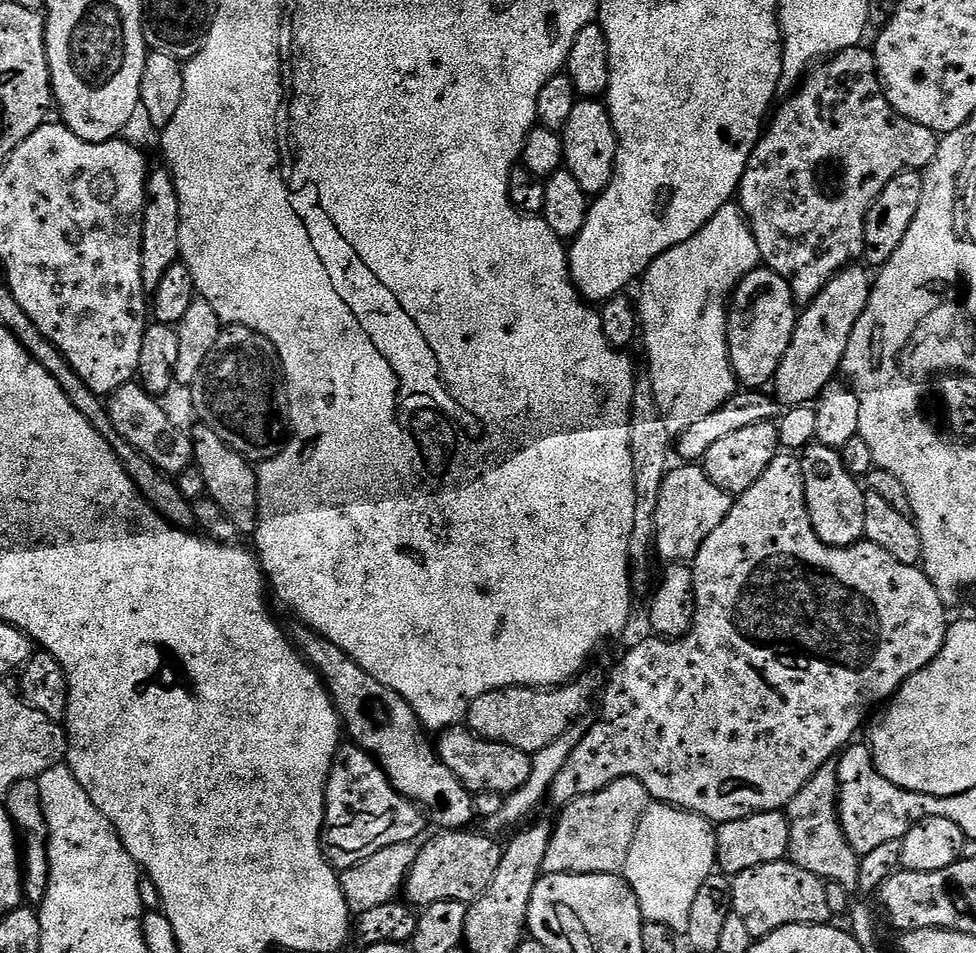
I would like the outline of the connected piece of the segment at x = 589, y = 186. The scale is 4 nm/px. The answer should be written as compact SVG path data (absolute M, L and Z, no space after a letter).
M596 98L581 99L570 114L570 122L562 133L564 138L564 163L567 171L578 178L578 184L589 197L595 198L608 189L616 172L616 155L620 153L620 142L608 113L607 103Z

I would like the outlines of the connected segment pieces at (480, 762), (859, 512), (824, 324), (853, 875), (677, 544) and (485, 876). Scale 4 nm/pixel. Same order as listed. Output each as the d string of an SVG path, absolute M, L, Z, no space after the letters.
M467 726L446 728L443 732L439 733L438 751L442 758L442 762L446 762L446 766L450 766L450 770L454 770L456 777L458 777L458 779L468 787L469 792L473 794L478 792L514 794L522 786L526 786L526 782L530 778L532 756L529 755L529 753L518 750L514 746L506 746L505 744L499 744L498 742L483 740L481 736L476 735L476 733Z
M813 442L803 449L800 465L814 534L818 534L822 543L835 548L848 548L851 544L861 543L866 530L866 492L861 481L846 470L843 455L837 449Z
M849 266L837 272L822 294L799 313L790 346L778 366L774 381L774 395L784 408L811 405L819 400L830 381L837 379L850 334L870 302L874 283L873 277L868 277L867 267L856 267L860 266Z
M829 762L794 794L794 798L786 809L790 826L790 846L787 859L793 864L802 866L802 870L810 870L822 881L838 882L849 890L860 887L860 853L854 851L850 842L846 842L846 834L840 825L840 783L836 777L835 763Z
M684 462L679 465L681 468L673 467L662 482L662 494L658 494L658 510L656 511L656 543L654 552L664 562L691 562L695 560L702 542L722 526L726 514L730 514L734 503L729 493L722 491L710 480L703 470L703 467L696 462Z
M444 830L436 834L440 836L433 840L425 839L419 845L414 866L411 867L402 893L407 903L416 908L425 908L438 901L471 904L478 897L484 896L501 865L504 849L490 837L472 831Z

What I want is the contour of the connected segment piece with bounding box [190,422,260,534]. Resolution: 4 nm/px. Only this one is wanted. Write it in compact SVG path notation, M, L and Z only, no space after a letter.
M200 422L196 429L191 429L192 445L195 448L195 467L202 470L206 477L208 496L222 506L224 515L235 526L237 533L255 533L256 523L260 517L260 487L256 481L257 469L250 463L248 457L236 451L228 444L215 428Z

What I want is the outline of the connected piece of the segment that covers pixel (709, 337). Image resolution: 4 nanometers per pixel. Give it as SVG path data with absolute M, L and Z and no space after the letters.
M736 202L722 206L722 210L710 218L708 225L688 240L687 247L692 248L692 263L686 262L684 251L674 248L666 250L652 267L645 270L638 295L642 344L644 340L644 348L648 351L647 375L652 381L652 393L656 395L660 413L673 434L684 432L686 426L694 426L694 422L702 422L706 414L714 414L714 410L721 408L738 391L738 381L732 373L730 354L726 350L729 309L726 300L724 304L720 296L727 292L728 295L735 293L737 284L762 264L758 242L748 224L748 217Z

